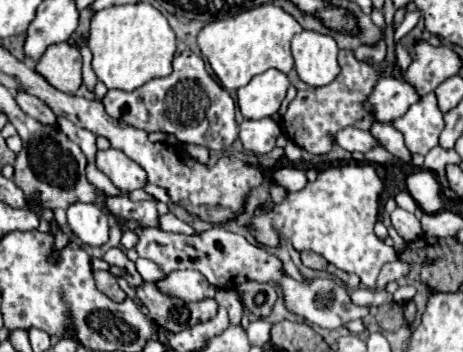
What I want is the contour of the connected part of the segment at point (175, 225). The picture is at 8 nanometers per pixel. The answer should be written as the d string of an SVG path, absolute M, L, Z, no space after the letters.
M166 214L166 216L160 216L160 228L166 230L166 232L176 232L176 234L186 234L186 236L192 236L192 234L198 234L192 226L188 226L186 222L178 220L174 214Z

